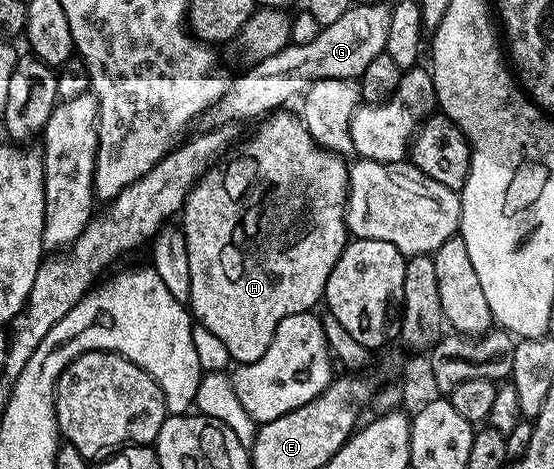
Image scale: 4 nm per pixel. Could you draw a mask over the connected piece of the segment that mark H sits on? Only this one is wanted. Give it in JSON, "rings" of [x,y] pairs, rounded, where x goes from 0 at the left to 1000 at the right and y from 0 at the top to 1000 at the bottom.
{"rings":[[[502,235],[477,249],[462,267],[464,284],[442,307],[442,324],[457,341],[413,341],[406,352],[401,348],[379,358],[341,407],[334,439],[323,454],[323,478],[338,516],[338,552],[345,565],[345,627],[339,655],[345,659],[347,680],[357,693],[363,689],[413,748],[415,763],[430,778],[457,774],[475,763],[475,755],[482,755],[482,738],[489,738],[489,721],[496,712],[500,691],[511,687],[511,678],[525,670],[565,665],[570,648],[581,646],[590,593],[597,593],[597,576],[605,576],[605,559],[612,559],[626,518],[623,424],[630,412],[630,350],[616,333],[574,309],[551,275],[543,247],[534,237],[522,237]]]}

